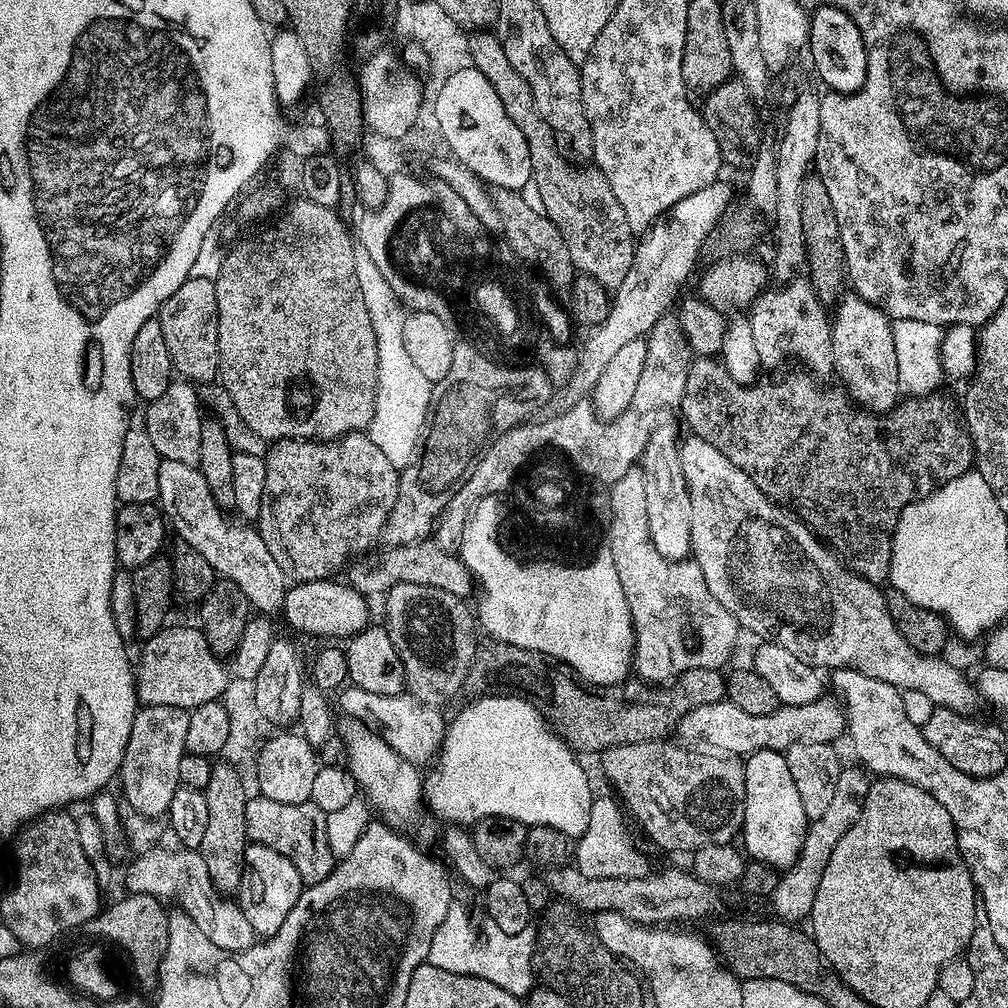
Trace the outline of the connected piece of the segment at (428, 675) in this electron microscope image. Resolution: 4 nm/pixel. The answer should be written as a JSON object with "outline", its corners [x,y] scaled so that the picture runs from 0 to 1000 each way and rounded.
{"outline":[[[414,579],[391,581],[380,592],[379,598],[382,615],[380,618],[387,629],[387,637],[391,637],[391,645],[395,645],[395,653],[399,653],[404,689],[415,692],[420,698],[440,700],[443,694],[448,694],[455,688],[459,679],[461,682],[474,646],[474,638],[472,639],[474,619],[466,603],[460,600],[461,596],[457,592],[442,589],[442,585]]]}

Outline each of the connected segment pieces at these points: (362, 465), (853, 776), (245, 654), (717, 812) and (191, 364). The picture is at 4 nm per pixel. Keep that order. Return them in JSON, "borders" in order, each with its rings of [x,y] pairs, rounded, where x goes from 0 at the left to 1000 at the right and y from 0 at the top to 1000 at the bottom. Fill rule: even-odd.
{"borders":[[[[348,429],[342,433],[336,433],[334,437],[326,437],[324,438],[320,437],[276,437],[265,445],[265,449],[262,452],[262,461],[264,462],[264,486],[262,487],[264,503],[260,509],[260,512],[263,517],[266,515],[266,521],[263,523],[261,522],[260,529],[264,538],[264,542],[267,543],[268,549],[272,550],[272,554],[276,556],[279,563],[282,563],[282,566],[287,572],[289,572],[291,576],[312,577],[313,575],[324,575],[326,573],[332,572],[334,570],[332,567],[335,566],[337,563],[338,566],[338,564],[340,564],[346,558],[362,551],[362,549],[364,549],[366,545],[372,541],[369,539],[371,539],[372,536],[376,537],[378,533],[380,533],[381,523],[387,514],[387,506],[391,506],[391,498],[395,498],[395,478],[397,477],[398,465],[393,464],[391,462],[391,458],[387,458],[387,454],[383,454],[383,450],[379,450],[379,446],[375,446],[375,442],[371,442],[371,438],[361,429]]],[[[834,761],[831,768],[831,780],[827,784],[827,793],[815,808],[815,812],[805,814],[802,818],[800,835],[796,837],[796,843],[792,849],[792,855],[781,862],[774,869],[772,879],[764,890],[764,896],[771,910],[779,915],[794,915],[797,911],[805,910],[808,899],[808,887],[812,887],[812,879],[815,875],[815,866],[823,855],[823,847],[827,847],[827,839],[835,832],[835,827],[843,823],[843,819],[849,817],[853,805],[857,803],[857,793],[861,787],[863,770],[856,761],[849,762]]],[[[252,611],[241,626],[237,641],[228,658],[230,667],[222,661],[223,656],[208,645],[202,628],[195,622],[166,620],[142,638],[139,657],[135,659],[135,693],[141,699],[177,700],[188,704],[203,696],[219,693],[221,687],[230,674],[230,669],[238,674],[252,675],[260,658],[267,649],[267,641],[272,634],[268,621],[269,614]]],[[[666,733],[633,736],[603,742],[595,751],[599,770],[611,781],[610,789],[617,795],[635,821],[655,841],[663,845],[686,847],[696,839],[725,837],[735,828],[740,796],[738,754],[732,750],[711,748],[706,744],[688,744],[678,737],[666,738]]],[[[209,273],[187,275],[159,306],[157,316],[161,323],[161,335],[169,347],[169,359],[184,378],[194,383],[206,383],[217,374],[218,352],[216,351],[216,292],[214,279]]]]}

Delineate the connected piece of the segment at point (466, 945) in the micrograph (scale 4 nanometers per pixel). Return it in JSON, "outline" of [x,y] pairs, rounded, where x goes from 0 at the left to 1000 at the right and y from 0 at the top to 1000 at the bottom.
{"outline":[[[450,895],[427,935],[424,955],[435,958],[435,962],[446,962],[446,966],[482,970],[482,974],[490,974],[490,978],[520,990],[530,979],[532,930],[527,920],[518,923],[518,927],[498,927],[486,915],[481,916],[480,929],[475,929],[463,903],[456,895]]]}

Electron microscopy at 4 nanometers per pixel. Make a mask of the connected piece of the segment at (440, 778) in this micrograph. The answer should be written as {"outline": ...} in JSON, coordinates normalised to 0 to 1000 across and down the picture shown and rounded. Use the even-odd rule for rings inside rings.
{"outline":[[[480,688],[472,692],[469,698],[462,699],[449,714],[447,711],[440,728],[440,734],[437,737],[436,747],[428,759],[427,765],[429,767],[426,770],[424,767],[420,771],[423,802],[424,805],[434,806],[438,813],[445,813],[443,816],[448,819],[468,819],[478,812],[497,810],[498,812],[510,812],[514,815],[525,819],[529,817],[545,817],[550,823],[558,823],[558,827],[562,827],[564,831],[574,831],[585,815],[589,785],[587,786],[587,778],[583,775],[583,770],[579,767],[578,760],[571,754],[574,754],[572,747],[568,746],[566,740],[556,731],[556,727],[549,723],[548,719],[540,713],[540,709],[519,689]]]}

